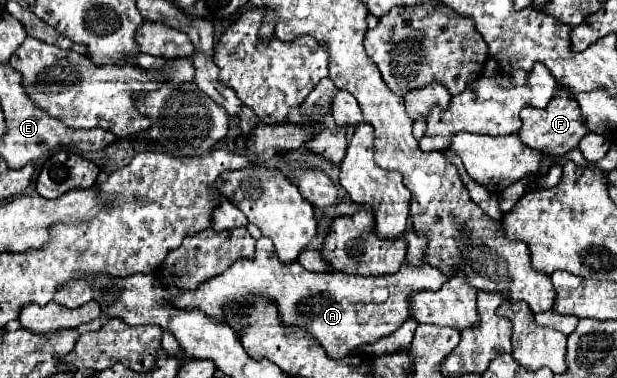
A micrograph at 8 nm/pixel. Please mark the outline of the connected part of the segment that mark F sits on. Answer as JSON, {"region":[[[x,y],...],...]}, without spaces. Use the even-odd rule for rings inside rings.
{"region":[[[556,95],[544,111],[534,107],[524,107],[520,117],[522,117],[522,127],[518,131],[518,137],[522,139],[522,143],[530,149],[538,149],[554,157],[564,157],[568,151],[578,147],[584,135],[590,133],[586,123],[582,123],[582,113],[576,99],[570,95]]]}

